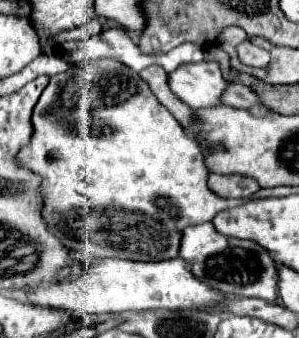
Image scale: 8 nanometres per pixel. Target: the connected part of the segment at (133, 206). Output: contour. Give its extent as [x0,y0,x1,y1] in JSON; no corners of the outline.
[19,59,241,259]

